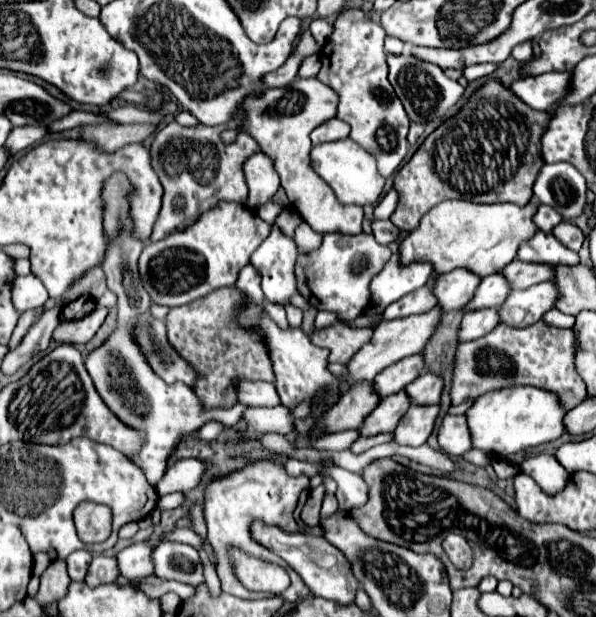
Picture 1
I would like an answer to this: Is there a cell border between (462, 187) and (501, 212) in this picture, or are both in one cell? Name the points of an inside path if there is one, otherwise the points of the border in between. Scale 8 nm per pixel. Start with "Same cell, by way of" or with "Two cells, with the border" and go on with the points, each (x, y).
Two cells, with the border (420, 222), (424, 215), (429, 213), (436, 205), (450, 199), (466, 200), (479, 204), (510, 202), (521, 206), (527, 205), (534, 199)

